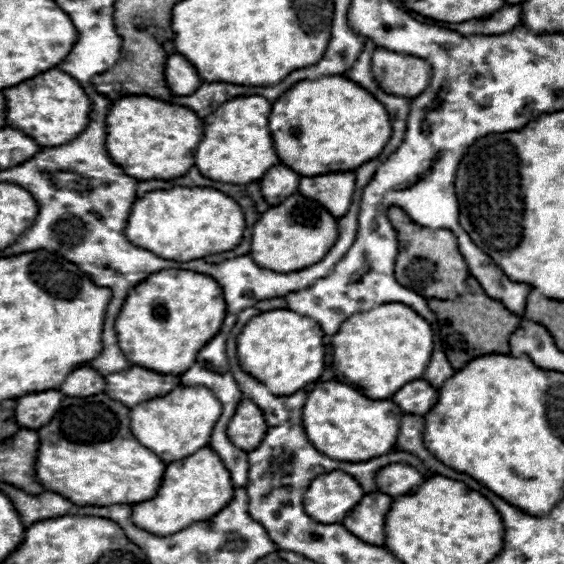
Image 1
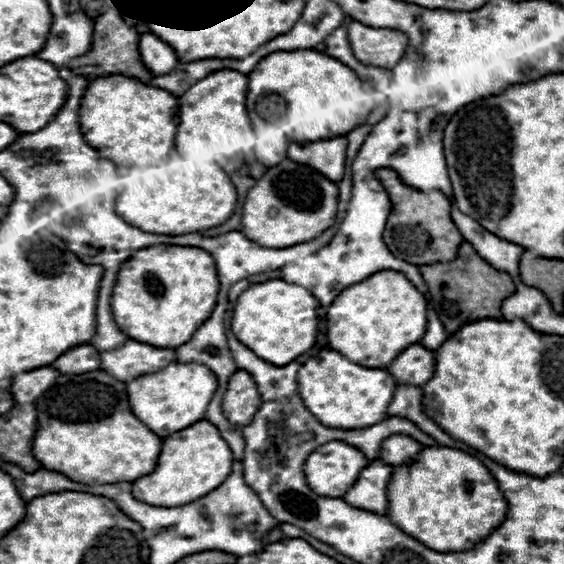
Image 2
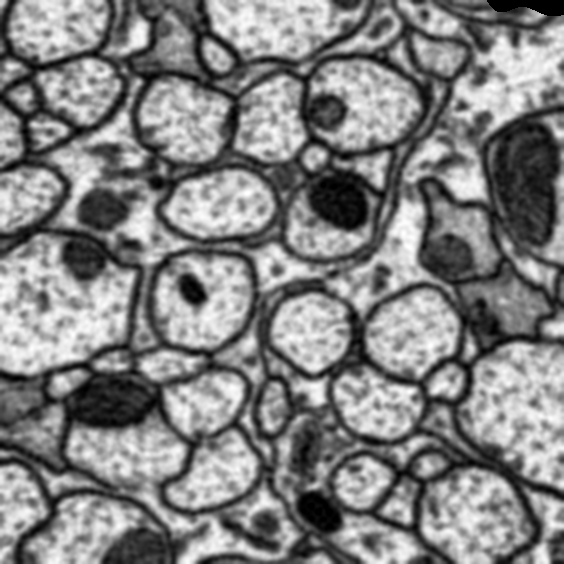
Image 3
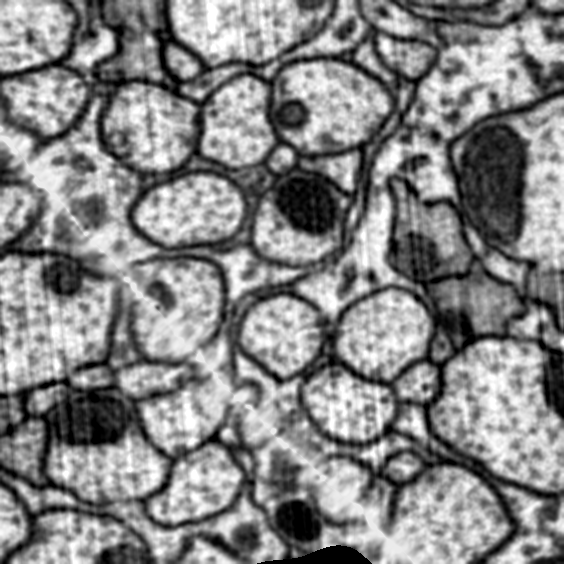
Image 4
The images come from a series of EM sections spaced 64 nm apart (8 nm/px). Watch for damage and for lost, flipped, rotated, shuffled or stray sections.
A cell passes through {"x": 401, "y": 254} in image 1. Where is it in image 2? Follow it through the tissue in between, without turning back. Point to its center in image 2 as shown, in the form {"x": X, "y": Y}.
{"x": 412, "y": 211}

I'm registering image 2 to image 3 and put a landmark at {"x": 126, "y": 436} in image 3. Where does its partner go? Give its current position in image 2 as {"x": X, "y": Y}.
{"x": 97, "y": 431}

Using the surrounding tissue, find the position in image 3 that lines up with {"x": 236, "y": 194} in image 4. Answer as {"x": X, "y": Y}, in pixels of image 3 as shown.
{"x": 269, "y": 187}

